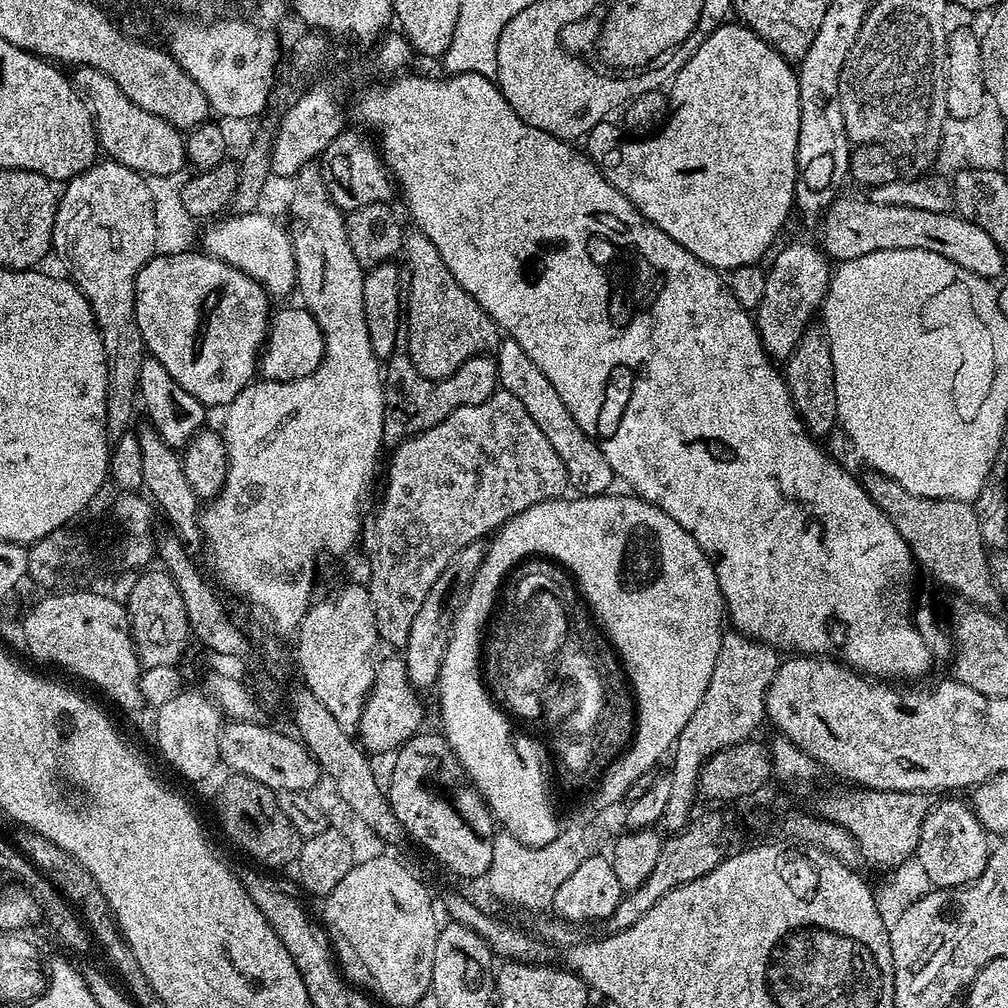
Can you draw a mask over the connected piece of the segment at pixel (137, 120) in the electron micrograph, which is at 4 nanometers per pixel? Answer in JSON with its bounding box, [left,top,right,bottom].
[75,66,186,178]

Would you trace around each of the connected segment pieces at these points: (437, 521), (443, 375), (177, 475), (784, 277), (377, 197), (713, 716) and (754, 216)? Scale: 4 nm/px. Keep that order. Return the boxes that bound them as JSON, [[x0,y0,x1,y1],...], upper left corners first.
[[362,390,569,650],[403,230,502,380],[138,426,201,545],[754,240,830,362],[319,130,394,213],[662,630,781,833],[586,22,800,270]]

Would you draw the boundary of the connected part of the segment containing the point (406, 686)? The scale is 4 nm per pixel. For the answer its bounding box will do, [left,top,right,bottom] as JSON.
[358,654,424,753]

